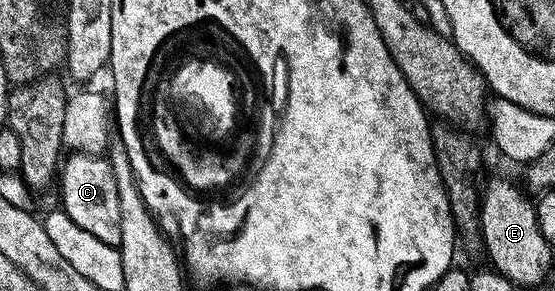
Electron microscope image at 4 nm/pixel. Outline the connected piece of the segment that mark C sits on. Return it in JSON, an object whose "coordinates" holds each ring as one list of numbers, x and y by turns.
{"coordinates":[[75,155,72,157,72,161,68,163,67,167,64,166,61,173,61,181,63,177,62,212,67,213,69,219,73,219,73,223,77,227,81,227,81,231,89,231,89,235,101,239,101,243,119,249,121,246,121,207,119,206,119,198,115,187,115,172,110,160,103,155]]}

